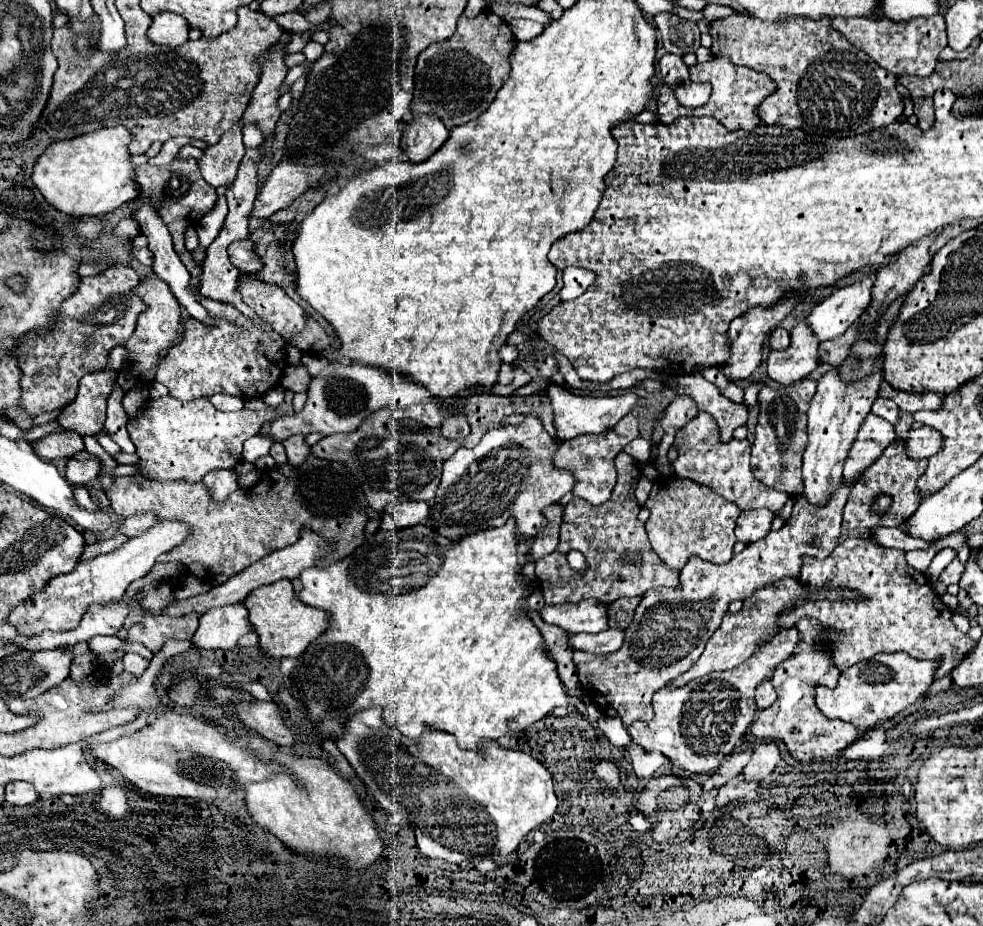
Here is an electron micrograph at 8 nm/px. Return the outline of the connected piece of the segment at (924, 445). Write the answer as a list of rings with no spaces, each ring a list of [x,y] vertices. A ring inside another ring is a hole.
[[[919,427],[919,429],[909,429],[905,441],[905,453],[911,459],[929,459],[941,449],[943,437],[931,427]]]

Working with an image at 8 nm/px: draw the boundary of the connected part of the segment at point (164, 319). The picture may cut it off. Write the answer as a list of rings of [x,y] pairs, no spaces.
[[[151,273],[149,277],[141,279],[141,283],[135,287],[135,293],[143,299],[143,303],[147,305],[147,309],[137,317],[137,329],[131,335],[131,339],[125,343],[125,347],[129,349],[129,359],[133,363],[137,363],[141,375],[147,375],[149,369],[159,361],[161,351],[165,347],[171,347],[173,341],[179,335],[179,325],[181,325],[181,305],[175,299],[175,295],[171,293],[169,285],[159,279],[155,273]]]

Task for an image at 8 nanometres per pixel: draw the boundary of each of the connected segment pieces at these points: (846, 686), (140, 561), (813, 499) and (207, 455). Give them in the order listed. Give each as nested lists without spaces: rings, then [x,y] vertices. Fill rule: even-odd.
[[[879,653],[841,673],[835,689],[815,687],[817,707],[829,719],[841,719],[853,723],[859,731],[867,731],[877,723],[895,717],[923,697],[935,679],[937,667],[939,661],[919,661],[911,659],[907,653]]]
[[[159,521],[147,533],[129,539],[111,553],[99,555],[89,561],[79,561],[71,573],[51,577],[51,581],[47,583],[47,587],[43,587],[43,591],[33,593],[33,597],[25,601],[25,607],[15,607],[7,619],[17,629],[17,633],[25,637],[35,637],[47,629],[49,631],[75,629],[91,603],[107,603],[123,597],[123,593],[135,579],[141,579],[151,571],[157,555],[167,553],[169,549],[179,545],[187,535],[191,535],[189,525],[179,521]]]
[[[879,363],[873,375],[857,381],[857,383],[843,383],[837,367],[833,367],[829,373],[825,373],[817,383],[817,393],[809,407],[809,445],[803,455],[803,477],[805,477],[805,491],[803,497],[811,505],[823,507],[829,497],[835,493],[835,489],[841,485],[843,477],[843,463],[847,459],[847,453],[851,445],[855,443],[855,433],[859,431],[859,425],[865,421],[867,413],[871,411],[873,401],[879,397],[879,385],[883,381],[883,375],[879,371]]]
[[[159,397],[145,401],[135,419],[127,421],[127,431],[137,447],[139,473],[151,481],[187,481],[197,483],[205,473],[213,469],[231,469],[241,459],[243,441],[257,435],[263,423],[277,419],[277,411],[255,413],[251,409],[241,409],[237,413],[223,413],[215,409],[207,397],[181,403],[175,397]],[[235,441],[237,441],[237,461],[235,461]]]

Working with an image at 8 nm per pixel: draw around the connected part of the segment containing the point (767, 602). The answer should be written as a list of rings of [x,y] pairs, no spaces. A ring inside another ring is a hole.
[[[791,577],[779,579],[773,585],[763,587],[759,591],[755,591],[749,599],[745,599],[739,613],[727,613],[723,617],[723,623],[719,625],[719,629],[709,639],[709,643],[707,643],[705,651],[701,653],[699,661],[687,673],[683,673],[677,679],[673,679],[671,685],[673,687],[683,687],[683,685],[687,685],[689,681],[693,681],[697,677],[703,677],[703,675],[709,675],[709,673],[715,673],[715,671],[723,671],[723,669],[731,669],[731,667],[741,665],[747,657],[751,657],[751,653],[755,649],[759,649],[761,645],[765,645],[767,641],[771,641],[775,637],[775,633],[777,633],[775,627],[777,627],[779,613],[785,611],[787,607],[795,605],[797,597],[809,597],[809,599],[857,599],[859,595],[857,593],[849,593],[849,589],[833,589],[829,593],[821,593],[817,589],[807,589],[807,587],[803,589],[797,579],[791,579]]]

